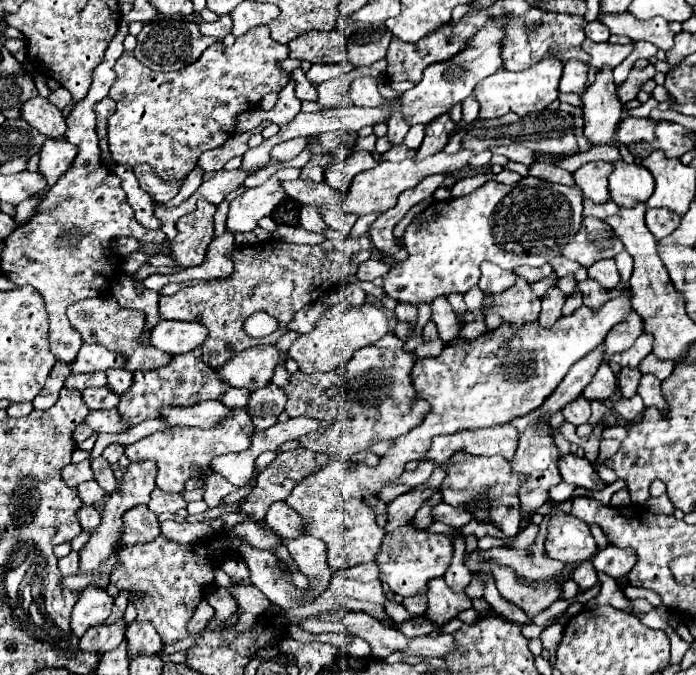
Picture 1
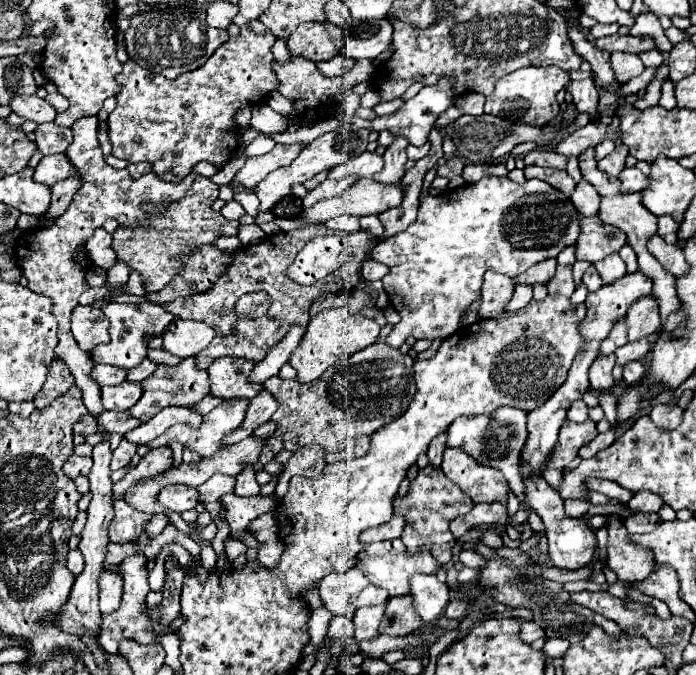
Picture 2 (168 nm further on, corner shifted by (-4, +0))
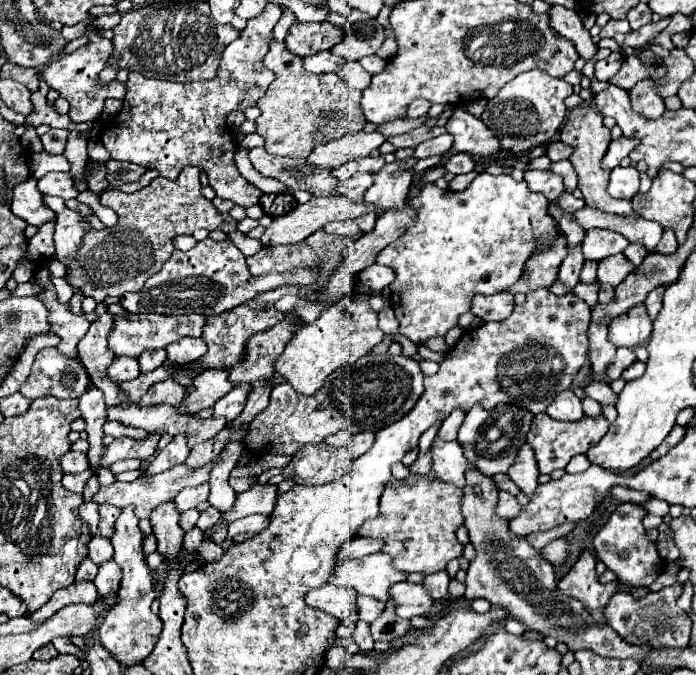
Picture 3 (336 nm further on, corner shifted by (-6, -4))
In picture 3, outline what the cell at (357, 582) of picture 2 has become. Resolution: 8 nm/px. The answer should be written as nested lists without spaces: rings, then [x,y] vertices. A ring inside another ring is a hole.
[[[325,584],[315,590],[311,590],[305,596],[305,602],[313,608],[319,608],[337,620],[351,620],[357,622],[357,608],[355,608],[355,598],[357,592],[353,588],[343,588],[343,586],[333,586]]]

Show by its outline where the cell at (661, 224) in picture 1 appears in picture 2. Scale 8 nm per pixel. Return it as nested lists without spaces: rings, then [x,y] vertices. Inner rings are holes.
[[[661,216],[659,218],[659,230],[657,234],[667,242],[667,244],[675,244],[677,242],[677,222],[671,218],[671,216]]]

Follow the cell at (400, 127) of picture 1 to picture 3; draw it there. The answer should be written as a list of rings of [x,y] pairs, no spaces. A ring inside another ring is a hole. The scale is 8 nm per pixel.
[[[395,160],[391,164],[385,164],[385,168],[373,176],[373,186],[367,190],[365,200],[379,204],[379,212],[385,212],[389,208],[403,208],[409,186],[413,182],[413,172],[401,172],[397,174],[399,166],[403,162]]]

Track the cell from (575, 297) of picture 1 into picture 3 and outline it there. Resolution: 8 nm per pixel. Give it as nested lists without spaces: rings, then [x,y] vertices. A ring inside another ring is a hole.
[[[595,282],[595,284],[577,284],[575,286],[575,290],[573,290],[573,294],[577,296],[577,298],[581,298],[581,300],[585,300],[589,306],[595,306],[597,304],[597,292],[599,292],[599,284]]]

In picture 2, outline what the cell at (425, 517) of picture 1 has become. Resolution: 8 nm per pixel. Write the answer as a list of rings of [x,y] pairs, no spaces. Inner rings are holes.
[[[425,466],[419,470],[415,480],[411,480],[409,492],[403,498],[397,496],[393,508],[395,514],[405,518],[405,530],[401,534],[401,540],[407,552],[417,554],[421,552],[421,548],[429,548],[429,552],[433,552],[433,558],[439,564],[447,564],[451,560],[451,550],[455,546],[455,538],[449,530],[449,522],[455,520],[457,516],[467,514],[473,508],[473,502],[469,500],[469,496],[465,496],[465,492],[461,492],[461,488],[457,488],[457,484],[445,478],[441,468]]]

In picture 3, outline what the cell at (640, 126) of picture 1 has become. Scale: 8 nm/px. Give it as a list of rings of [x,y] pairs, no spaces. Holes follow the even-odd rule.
[[[557,140],[557,142],[549,142],[549,144],[547,144],[547,156],[549,156],[553,162],[569,158],[569,156],[573,154],[573,150],[575,150],[575,148],[571,148],[569,144],[563,144],[561,140]]]

